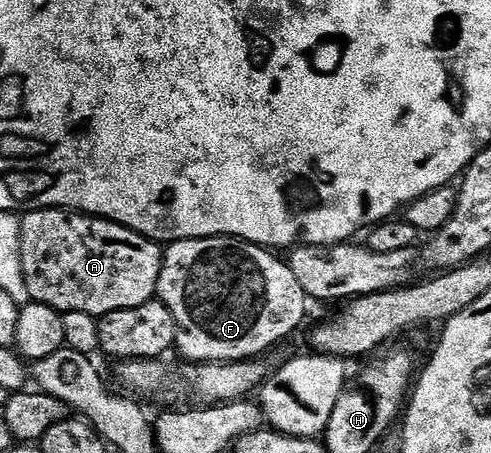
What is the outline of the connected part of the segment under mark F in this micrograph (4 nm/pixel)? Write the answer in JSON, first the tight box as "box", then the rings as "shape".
{"box":[157,239,308,363],"shape":[[[181,239],[165,248],[158,282],[157,302],[172,313],[178,326],[176,351],[192,363],[235,363],[265,356],[269,347],[286,339],[306,319],[308,296],[292,274],[289,262],[277,259],[273,250],[242,239]]]}

